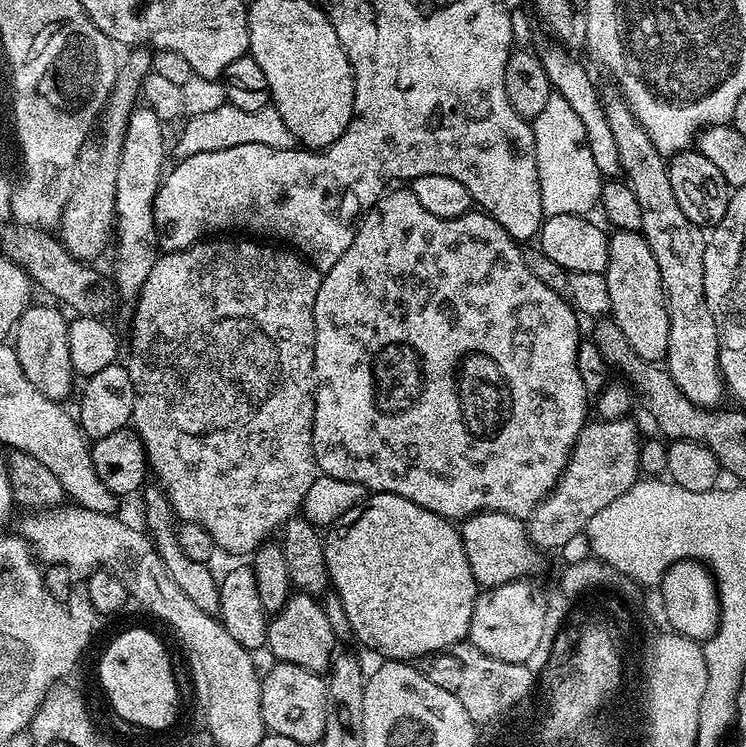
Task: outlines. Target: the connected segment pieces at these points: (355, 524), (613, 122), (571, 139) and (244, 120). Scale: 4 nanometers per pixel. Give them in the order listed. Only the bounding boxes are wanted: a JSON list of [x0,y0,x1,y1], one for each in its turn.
[[324,492,478,661],[604,98,726,408],[531,94,598,210],[175,102,297,158]]

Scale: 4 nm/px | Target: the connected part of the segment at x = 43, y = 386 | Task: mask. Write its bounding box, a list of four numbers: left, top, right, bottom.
[14,302,74,402]

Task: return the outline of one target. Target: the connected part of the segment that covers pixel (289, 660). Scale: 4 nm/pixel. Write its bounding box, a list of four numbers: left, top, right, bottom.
[266,590,338,674]

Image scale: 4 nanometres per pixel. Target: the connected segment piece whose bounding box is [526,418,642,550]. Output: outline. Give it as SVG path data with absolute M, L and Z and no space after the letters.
M598 418L593 421L594 424L592 424L593 422L585 423L584 429L578 434L576 445L572 448L568 465L560 475L560 481L556 484L553 492L549 496L545 496L531 516L527 517L528 538L536 545L537 549L559 550L574 534L587 529L590 518L594 518L594 514L598 514L598 510L610 506L610 502L614 502L614 498L626 494L626 490L630 490L630 486L636 484L641 475L640 445L642 435L640 436L639 430L630 421L631 419L628 418L622 420L601 420Z

